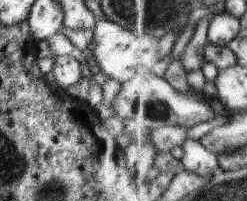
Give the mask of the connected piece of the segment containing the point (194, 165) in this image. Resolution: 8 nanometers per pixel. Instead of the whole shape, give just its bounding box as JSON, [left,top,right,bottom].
[182,139,220,177]

